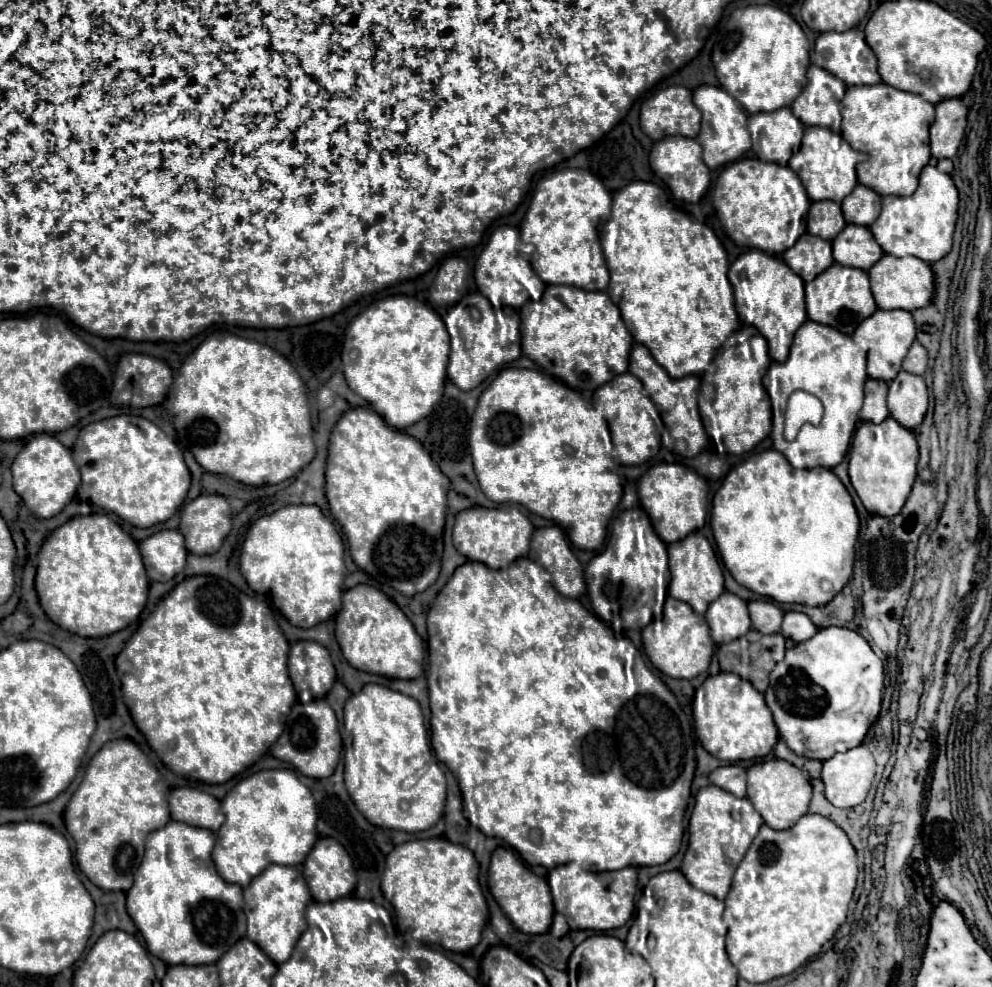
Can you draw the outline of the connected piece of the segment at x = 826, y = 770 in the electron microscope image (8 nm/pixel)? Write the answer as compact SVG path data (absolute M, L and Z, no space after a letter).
M858 745L846 753L836 753L822 765L822 781L826 799L834 807L860 805L874 779L874 757L866 745Z

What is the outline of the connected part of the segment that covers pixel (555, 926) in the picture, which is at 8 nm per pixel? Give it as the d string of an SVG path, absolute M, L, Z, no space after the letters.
M556 913L554 915L554 921L552 921L552 927L550 927L550 933L554 935L554 937L564 937L566 933L568 933L568 921L566 921L566 917L564 915L560 915L560 913Z

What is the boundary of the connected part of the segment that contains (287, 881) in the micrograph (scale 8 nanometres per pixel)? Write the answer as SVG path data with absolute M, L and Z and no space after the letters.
M270 865L262 875L254 877L248 887L244 887L244 913L248 919L248 939L258 943L270 959L280 965L290 959L298 937L306 931L306 905L310 901L310 891L306 887L304 875L298 867Z

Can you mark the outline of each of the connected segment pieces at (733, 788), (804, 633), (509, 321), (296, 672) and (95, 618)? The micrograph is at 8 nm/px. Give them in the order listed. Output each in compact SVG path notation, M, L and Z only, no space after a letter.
M738 765L718 767L710 773L710 781L724 791L730 791L738 797L746 797L746 771Z
M788 611L784 615L784 623L782 623L782 635L786 639L792 639L796 643L806 641L810 637L814 637L814 633L818 631L818 627L810 621L808 615L798 613L798 611Z
M482 293L464 295L456 305L452 305L444 315L444 325L450 333L448 379L462 391L476 389L504 363L521 356L519 317L505 313L502 308L495 310L494 315L492 303Z
M298 641L290 647L288 673L302 703L326 697L336 679L328 651L314 641Z
M104 513L72 517L50 533L38 553L36 593L46 615L62 629L80 637L106 637L128 627L144 609L148 599L148 575L138 551L138 543Z

